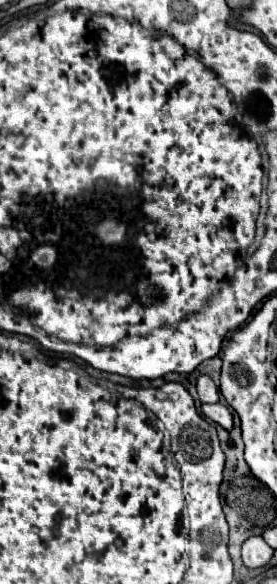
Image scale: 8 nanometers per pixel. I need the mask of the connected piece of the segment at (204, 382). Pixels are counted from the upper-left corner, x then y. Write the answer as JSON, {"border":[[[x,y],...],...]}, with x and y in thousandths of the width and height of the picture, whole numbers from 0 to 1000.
{"border":[[[722,644],[708,654],[708,664],[715,664],[715,678],[729,688],[787,688],[794,675],[758,644]]]}

